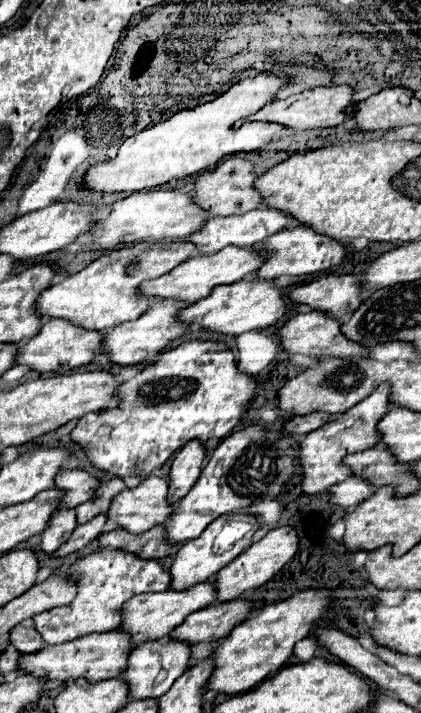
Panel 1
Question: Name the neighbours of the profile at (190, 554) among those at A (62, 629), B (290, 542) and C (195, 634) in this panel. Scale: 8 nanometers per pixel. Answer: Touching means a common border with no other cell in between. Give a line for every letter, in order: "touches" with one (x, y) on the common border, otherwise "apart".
A: touches (169, 579)
B: touches (230, 562)
C: apart

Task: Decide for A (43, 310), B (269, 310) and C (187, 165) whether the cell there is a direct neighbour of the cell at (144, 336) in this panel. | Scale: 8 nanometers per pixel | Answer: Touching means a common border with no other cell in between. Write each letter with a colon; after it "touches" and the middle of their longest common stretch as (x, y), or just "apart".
A: touches (130, 320)
B: touches (177, 319)
C: apart

